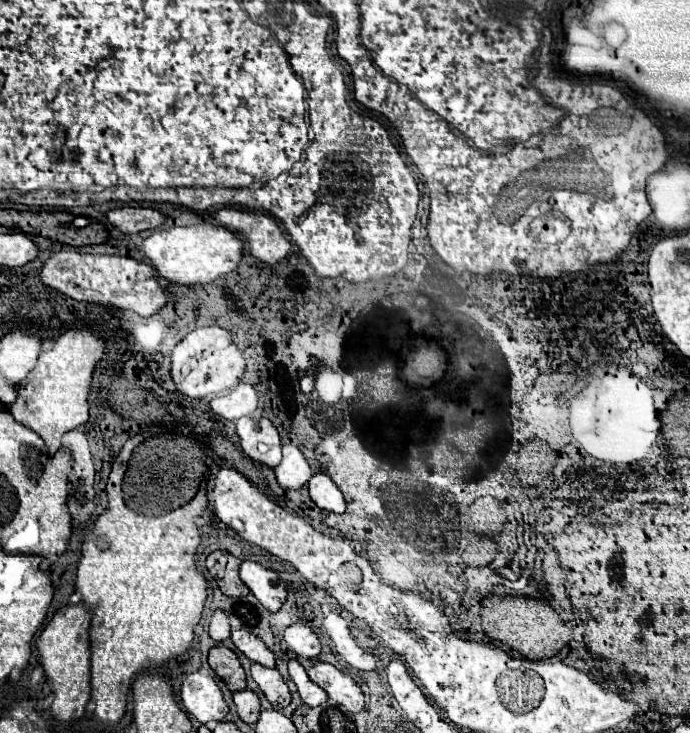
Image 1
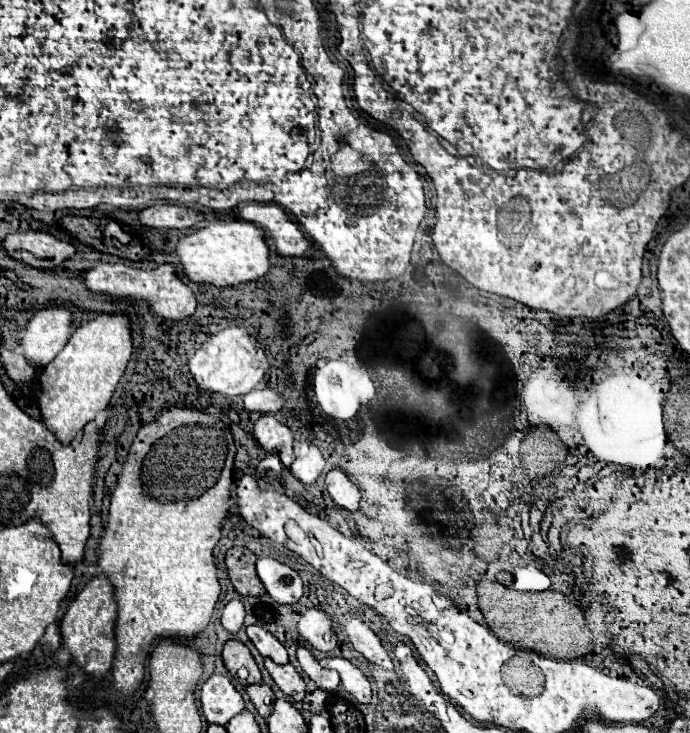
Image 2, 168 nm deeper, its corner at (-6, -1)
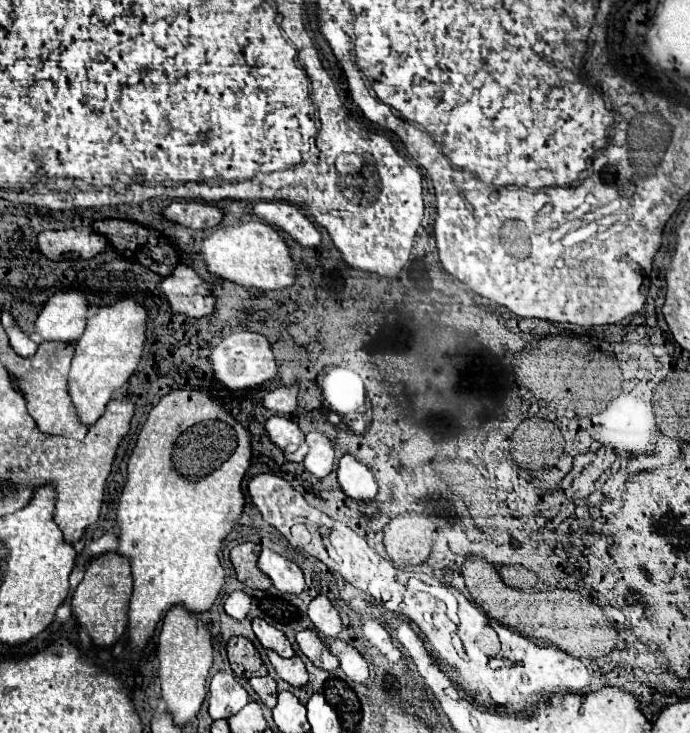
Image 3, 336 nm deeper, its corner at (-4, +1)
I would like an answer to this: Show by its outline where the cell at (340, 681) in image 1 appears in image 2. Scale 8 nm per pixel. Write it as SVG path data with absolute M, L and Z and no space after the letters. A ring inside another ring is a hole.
M327 656L323 660L319 660L319 664L323 668L333 668L339 672L341 676L341 686L361 704L369 704L371 702L371 686L365 678L365 674L361 670L357 670L349 660L345 658L333 658Z

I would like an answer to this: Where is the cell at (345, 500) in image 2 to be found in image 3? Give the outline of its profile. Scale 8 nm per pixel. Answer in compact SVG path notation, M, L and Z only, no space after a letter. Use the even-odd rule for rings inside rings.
M345 454L339 460L337 478L343 488L343 492L353 500L371 500L377 494L377 480L373 476L373 470L359 462L353 454Z

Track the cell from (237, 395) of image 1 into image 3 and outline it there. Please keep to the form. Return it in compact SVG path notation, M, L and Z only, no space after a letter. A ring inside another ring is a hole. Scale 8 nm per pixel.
M279 386L263 398L263 406L275 414L293 414L297 410L299 386Z

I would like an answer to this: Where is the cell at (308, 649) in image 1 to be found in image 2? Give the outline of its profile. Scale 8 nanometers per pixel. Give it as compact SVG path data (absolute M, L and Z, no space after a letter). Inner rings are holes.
M311 608L301 616L297 630L321 654L327 654L337 646L337 636L331 630L329 616L317 608Z

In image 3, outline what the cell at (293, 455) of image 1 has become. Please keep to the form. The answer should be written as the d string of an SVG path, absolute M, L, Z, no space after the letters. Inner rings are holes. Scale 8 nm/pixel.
M309 432L307 434L307 444L309 444L309 454L303 460L305 468L311 474L315 474L317 478L325 478L335 468L333 442L319 432Z

